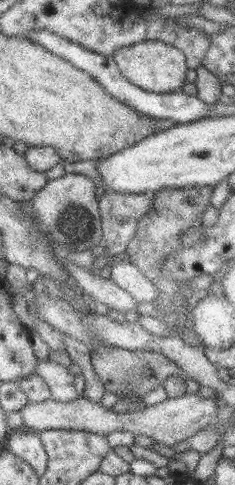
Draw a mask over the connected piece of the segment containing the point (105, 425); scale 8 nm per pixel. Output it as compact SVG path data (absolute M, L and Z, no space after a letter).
M184 394L176 398L167 398L161 403L141 410L114 412L104 408L98 402L88 401L83 397L78 397L68 403L56 402L50 398L40 403L28 402L19 409L19 412L23 419L23 427L30 427L35 433L49 429L75 429L104 436L113 431L130 431L134 436L143 435L170 447L192 437L208 422L211 422L215 418L216 404L212 398L202 399L195 394Z

